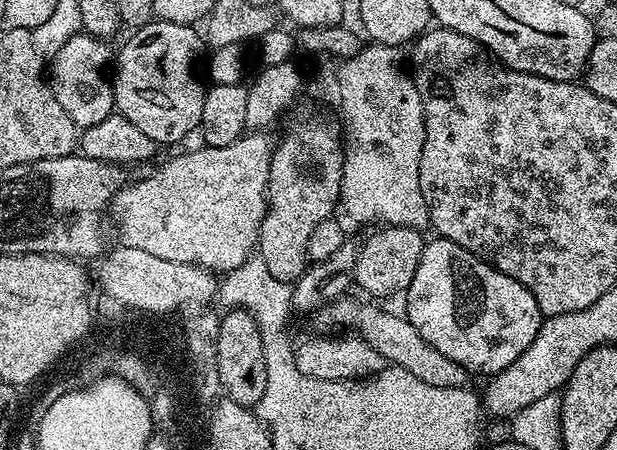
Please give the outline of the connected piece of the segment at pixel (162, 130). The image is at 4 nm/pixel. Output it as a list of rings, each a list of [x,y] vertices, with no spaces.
[[[153,18],[130,36],[133,37],[122,46],[121,53],[118,56],[116,53],[117,73],[112,73],[111,76],[116,111],[129,119],[134,126],[139,126],[139,130],[143,130],[143,134],[149,135],[157,145],[177,144],[188,132],[198,131],[203,114],[205,88],[193,73],[193,59],[197,56],[197,40],[199,44],[198,29],[191,24],[175,24]]]

